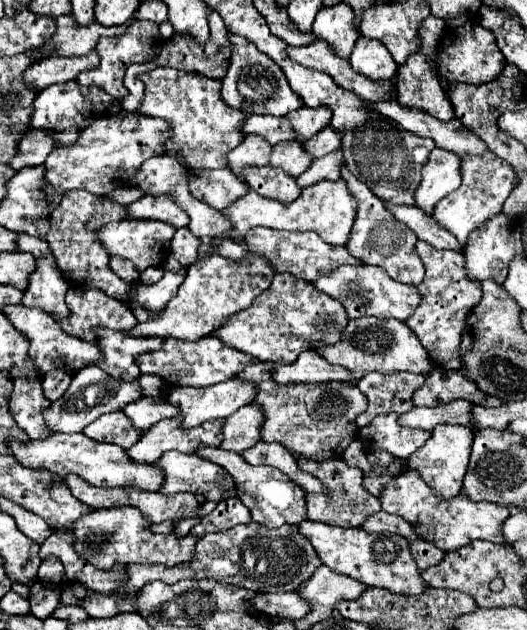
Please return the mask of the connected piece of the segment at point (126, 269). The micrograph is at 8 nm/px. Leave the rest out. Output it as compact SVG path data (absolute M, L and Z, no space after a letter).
M111 258L109 260L109 268L125 282L137 282L139 274L137 270L133 270L133 262L125 262L125 258Z

